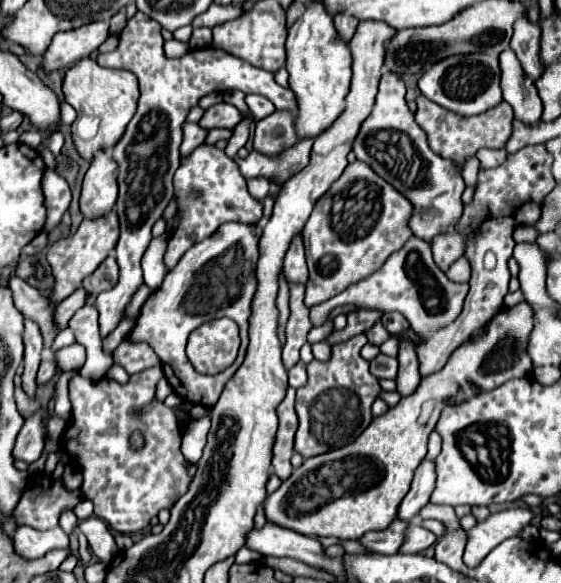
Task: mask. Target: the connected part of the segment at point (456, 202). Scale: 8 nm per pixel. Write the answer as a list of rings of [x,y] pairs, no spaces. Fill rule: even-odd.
[[[384,72],[378,84],[374,108],[364,120],[352,152],[414,204],[416,212],[410,216],[410,230],[414,236],[422,236],[422,240],[430,242],[436,234],[446,234],[462,214],[464,180],[458,174],[460,170],[454,160],[442,158],[430,150],[426,132],[416,124],[414,114],[406,106],[404,94],[404,82],[392,72]]]

